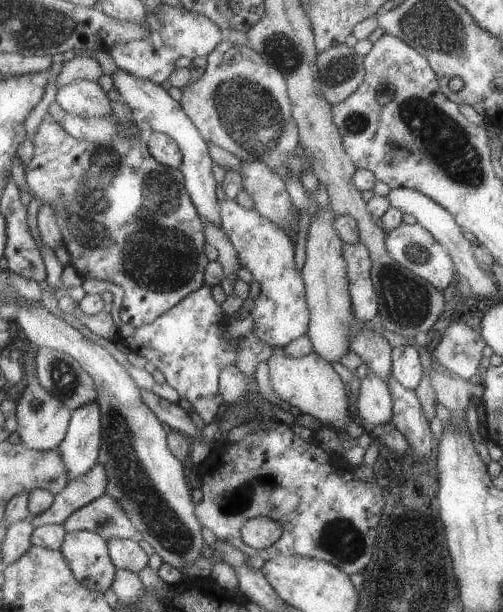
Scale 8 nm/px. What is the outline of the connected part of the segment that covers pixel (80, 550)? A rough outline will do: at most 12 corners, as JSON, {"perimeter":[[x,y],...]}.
{"perimeter":[[74,531],[62,552],[75,577],[107,592],[119,568],[110,542],[94,531]]}

